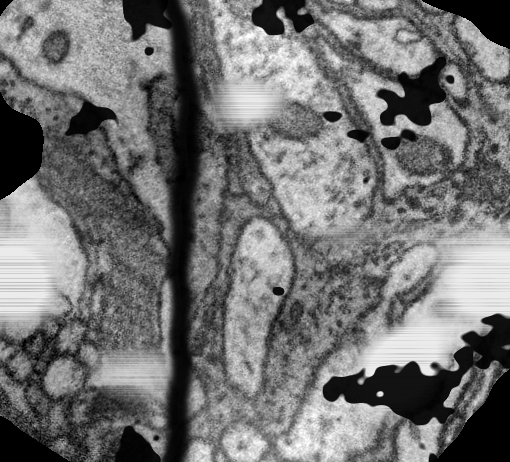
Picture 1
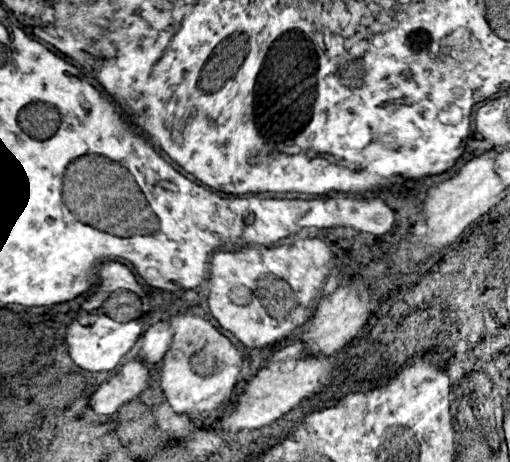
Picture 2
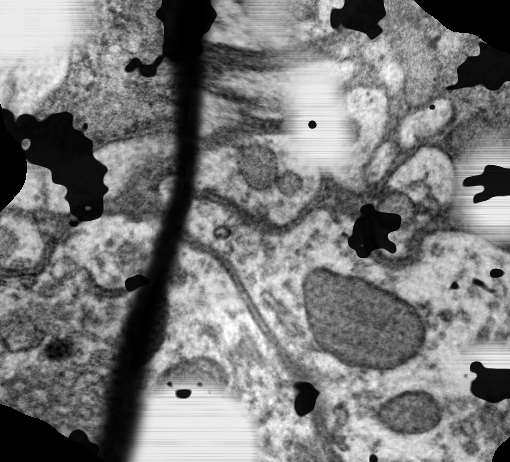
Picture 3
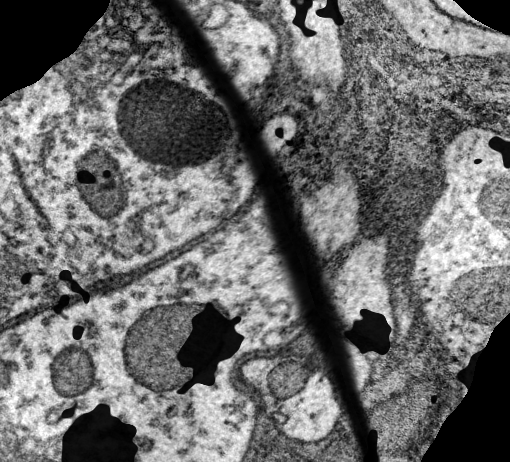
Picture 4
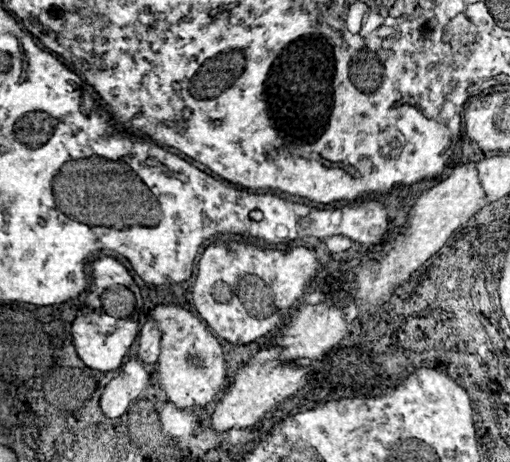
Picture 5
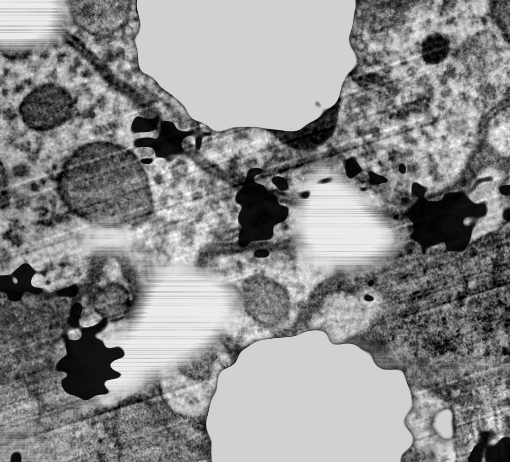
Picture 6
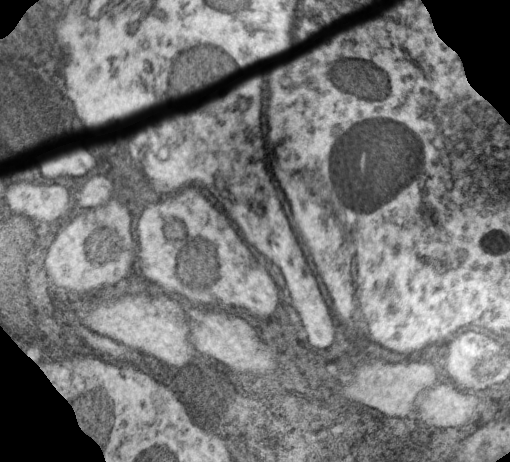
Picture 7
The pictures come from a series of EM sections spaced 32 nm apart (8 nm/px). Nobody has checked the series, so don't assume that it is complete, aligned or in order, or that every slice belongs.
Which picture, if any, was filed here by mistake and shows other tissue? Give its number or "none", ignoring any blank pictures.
1

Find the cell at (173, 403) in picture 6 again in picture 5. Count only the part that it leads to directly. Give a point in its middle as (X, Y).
(191, 367)

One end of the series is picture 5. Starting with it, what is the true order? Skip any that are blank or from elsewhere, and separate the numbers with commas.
5, 3, 2, 4, 7, 6

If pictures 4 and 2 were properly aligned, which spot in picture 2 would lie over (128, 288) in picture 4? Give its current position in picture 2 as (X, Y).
(136, 137)

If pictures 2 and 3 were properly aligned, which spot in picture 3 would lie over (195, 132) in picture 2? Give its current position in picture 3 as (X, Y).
(228, 333)

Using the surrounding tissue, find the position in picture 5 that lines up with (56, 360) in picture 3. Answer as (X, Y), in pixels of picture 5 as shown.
(423, 18)

